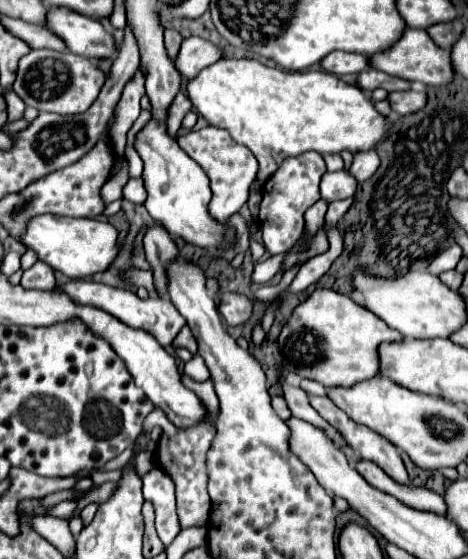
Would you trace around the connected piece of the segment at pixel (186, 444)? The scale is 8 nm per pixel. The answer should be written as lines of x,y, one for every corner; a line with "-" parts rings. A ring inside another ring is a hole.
154,409
148,417
146,423
160,425
162,427
162,437
156,447
156,465
174,481
176,487
176,507
178,507
178,521
182,529
188,527
204,527
210,511
210,497
206,491
206,451
211,447
212,439
216,435
216,427
212,423
196,423
196,427
188,429
178,429
172,425
172,421
166,419
164,411

